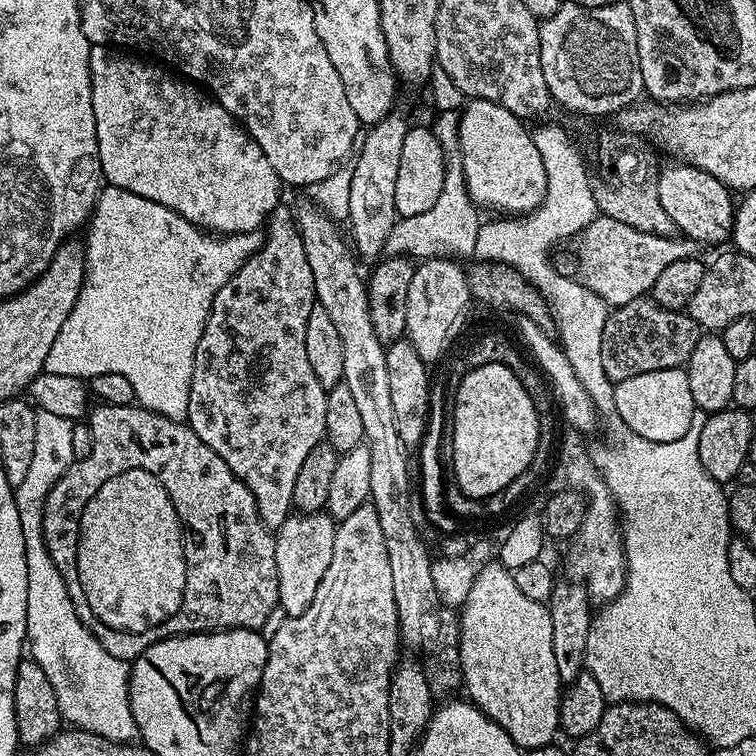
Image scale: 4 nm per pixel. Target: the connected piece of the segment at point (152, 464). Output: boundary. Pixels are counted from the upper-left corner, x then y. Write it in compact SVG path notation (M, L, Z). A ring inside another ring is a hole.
M97 403L87 413L86 422L92 431L94 446L90 450L90 458L73 460L66 474L54 482L50 494L44 503L42 516L42 534L46 548L54 566L66 582L66 590L76 607L78 618L102 642L102 650L106 654L114 654L114 658L125 662L137 660L139 656L152 644L165 640L168 636L188 636L191 632L222 632L226 628L250 628L260 630L270 612L279 605L278 598L278 562L274 558L276 537L273 529L264 525L258 514L258 506L254 494L242 481L232 473L230 466L194 434L194 430L187 423L172 421L158 413L137 406L114 406L113 404ZM141 468L153 472L164 482L170 498L173 500L174 510L187 535L184 536L186 582L185 594L179 610L163 624L156 625L145 632L120 632L111 629L100 621L87 604L86 594L83 593L82 582L78 576L78 544L79 526L85 506L94 494L98 493L102 484L122 474L123 471Z

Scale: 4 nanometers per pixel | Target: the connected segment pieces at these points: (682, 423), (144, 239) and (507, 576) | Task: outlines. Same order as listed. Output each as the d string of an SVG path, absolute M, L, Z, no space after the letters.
M683 367L650 370L646 374L634 374L634 378L626 378L615 385L616 409L642 438L650 438L650 442L674 442L674 438L682 438L686 430L690 430L690 418L694 418L697 408L694 394L690 394L690 382L687 371Z
M111 186L100 189L96 197L96 206L92 209L90 223L87 225L88 240L83 241L84 246L84 281L82 290L78 294L78 302L74 302L74 310L70 310L70 318L62 322L62 330L58 330L58 338L54 338L54 346L50 346L50 354L44 363L44 371L50 374L62 374L91 378L98 374L110 374L108 368L120 368L118 374L136 372L136 380L148 380L148 372L140 372L140 364L144 364L144 340L152 344L152 388L160 384L160 388L168 388L172 392L172 384L176 384L176 400L180 400L180 392L190 392L192 371L194 370L194 354L198 350L198 338L202 338L202 330L206 318L212 309L214 298L222 286L236 271L247 262L252 255L264 244L265 233L257 230L254 232L234 232L224 234L217 238L209 234L196 224L191 224L174 210L162 206L158 202L150 202L150 198L142 198L142 194L130 194L130 190L122 190Z
M490 562L474 578L470 594L458 612L460 622L460 661L467 699L481 708L521 750L542 748L551 745L560 732L560 697L562 681L558 666L554 666L552 627L548 604L539 604L514 586L511 571L499 562Z

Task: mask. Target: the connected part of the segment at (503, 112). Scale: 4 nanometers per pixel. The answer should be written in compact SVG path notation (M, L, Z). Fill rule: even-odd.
M469 99L467 103L464 113L458 116L458 131L460 149L464 151L464 177L472 203L481 209L493 208L496 212L504 212L496 214L535 212L546 194L546 166L542 166L542 158L534 147L529 125L510 114L510 110L489 100Z

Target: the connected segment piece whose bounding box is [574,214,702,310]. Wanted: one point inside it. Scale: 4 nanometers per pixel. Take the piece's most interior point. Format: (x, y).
(618, 263)

